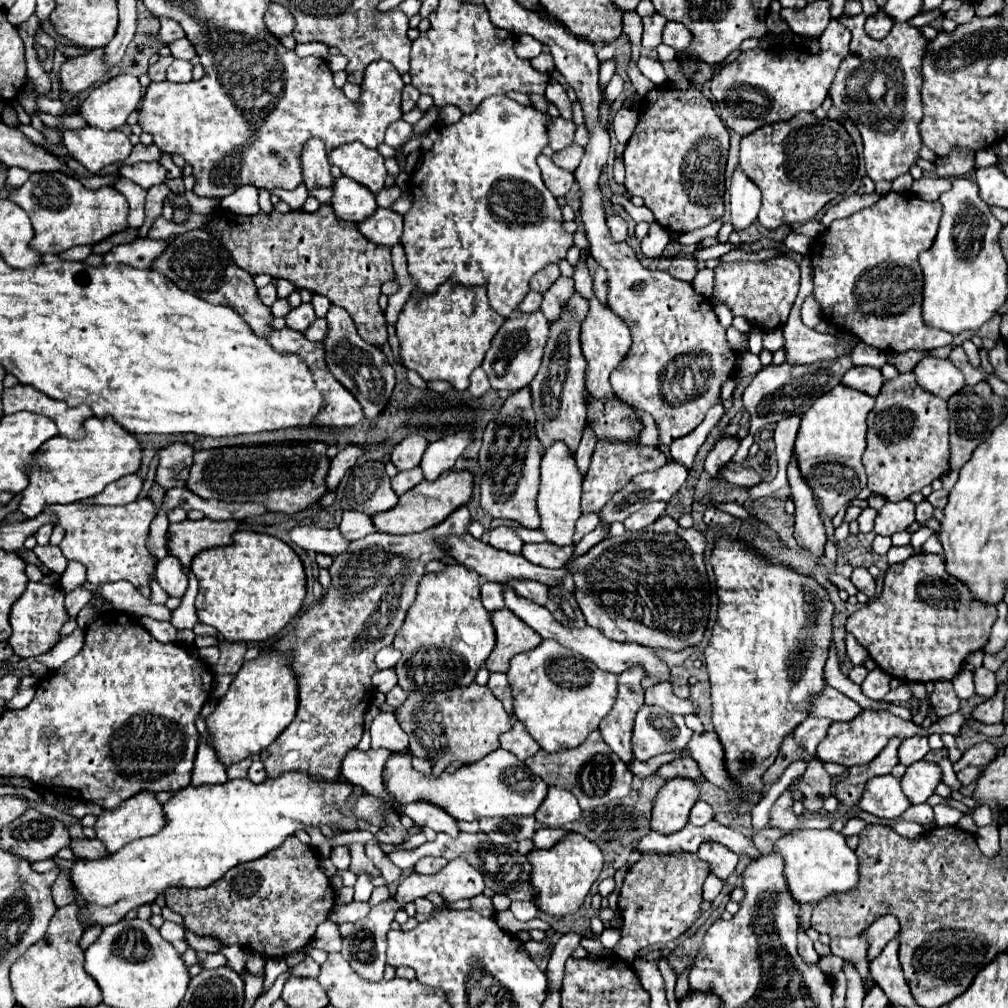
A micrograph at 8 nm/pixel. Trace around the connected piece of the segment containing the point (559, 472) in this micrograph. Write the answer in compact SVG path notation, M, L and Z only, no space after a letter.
M551 444L547 452L543 452L541 460L541 488L537 496L537 510L541 516L541 532L549 542L557 546L569 546L571 536L575 532L575 522L581 516L579 500L581 500L581 472L575 462L575 454L567 452L565 444Z

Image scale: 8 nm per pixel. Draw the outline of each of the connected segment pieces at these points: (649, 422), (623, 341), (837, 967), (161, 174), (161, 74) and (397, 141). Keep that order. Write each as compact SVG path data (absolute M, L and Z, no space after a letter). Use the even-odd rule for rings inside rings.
M641 410L637 414L639 414L639 418L641 418L641 422L644 424L639 438L641 444L659 447L659 432L653 417L646 412L641 412Z
M583 248L581 256L579 256L577 264L575 264L573 280L575 280L575 290L579 294L583 294L583 298L591 300L587 318L581 324L581 348L583 348L585 360L587 360L587 390L589 390L589 394L593 398L617 400L617 396L613 394L611 384L609 384L609 374L623 362L623 358L631 350L631 332L629 332L627 324L619 316L615 316L607 306L603 306L603 304L597 302L597 298L595 298L595 294L591 290L591 276L587 272L585 260L587 260L587 250Z
M829 954L820 958L818 966L827 976L833 976L832 978L834 978L841 971L842 963L842 958Z
M153 160L153 162L139 162L139 164L133 164L133 166L131 164L123 164L119 168L119 174L129 178L129 180L133 180L135 184L139 184L145 190L155 186L155 184L161 184L165 180L165 176L167 176L165 168L157 160Z
M165 56L165 58L159 58L155 66L149 66L149 78L151 78L151 81L164 81L166 79L167 68L169 68L169 64L171 64L173 60L175 60L173 56Z
M400 119L387 128L384 142L391 144L393 148L401 148L401 146L403 146L407 140L411 140L411 138L415 138L413 126L403 119Z

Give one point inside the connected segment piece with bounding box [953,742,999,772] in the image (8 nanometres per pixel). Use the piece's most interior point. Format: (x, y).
(980, 755)

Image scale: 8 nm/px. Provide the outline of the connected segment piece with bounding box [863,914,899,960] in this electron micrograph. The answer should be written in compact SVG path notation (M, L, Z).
M881 916L879 920L875 920L875 924L871 924L863 936L867 936L869 940L869 952L867 958L873 960L875 956L881 954L881 950L885 948L885 944L897 934L899 930L899 920L895 920L895 916Z

